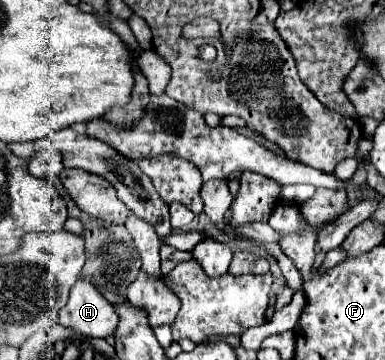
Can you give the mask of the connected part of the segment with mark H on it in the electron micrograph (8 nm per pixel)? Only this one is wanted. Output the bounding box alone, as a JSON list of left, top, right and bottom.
[61,279,117,337]

